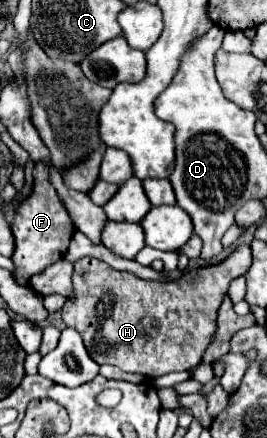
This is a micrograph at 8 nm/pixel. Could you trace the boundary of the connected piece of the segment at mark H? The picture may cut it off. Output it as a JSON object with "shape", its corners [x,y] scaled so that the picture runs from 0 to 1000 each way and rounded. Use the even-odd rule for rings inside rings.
{"shape":[[[903,557],[850,594],[745,612],[655,644],[558,644],[446,621],[393,598],[318,584],[281,598],[281,685],[251,685],[228,726],[281,749],[363,831],[416,831],[461,849],[588,863],[633,849],[723,845],[813,758],[813,708],[865,639],[918,630],[940,607],[940,566]]]}

